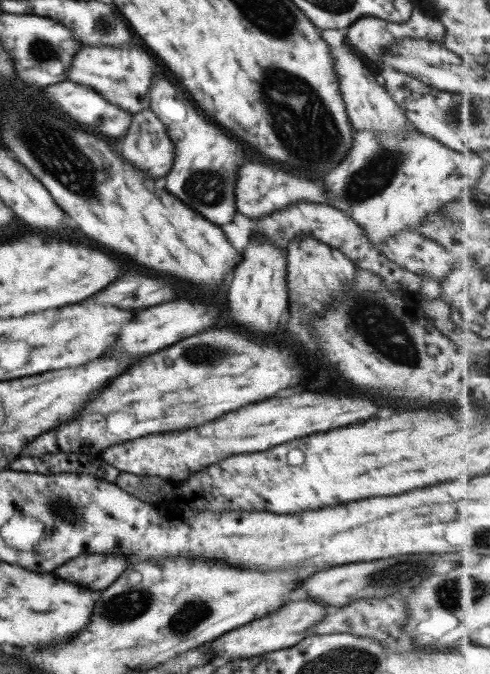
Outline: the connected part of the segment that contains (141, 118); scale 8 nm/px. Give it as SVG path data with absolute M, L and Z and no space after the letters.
M149 108L132 113L130 125L123 138L119 138L115 142L115 148L117 148L117 153L123 160L153 179L165 176L173 162L174 152L171 139L166 134L164 124Z

